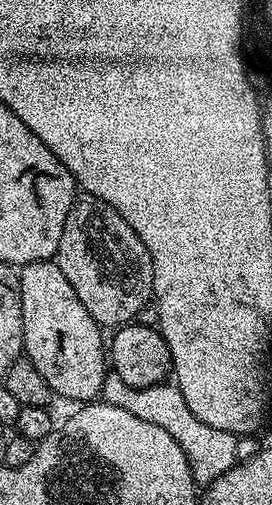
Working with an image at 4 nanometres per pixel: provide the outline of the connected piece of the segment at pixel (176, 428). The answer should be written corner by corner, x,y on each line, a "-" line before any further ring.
109,372
104,379
103,400
114,407
122,407
122,411
130,411
138,419
146,419
146,423
154,423
154,427
162,427
186,451
186,459
190,463
190,471
194,475
197,486
212,485
226,471
230,471
238,463
241,456
237,434
230,431
218,431
218,427
210,427
210,423
202,423
190,407
186,407
186,399
182,399
179,384
165,383
150,387
130,387
118,379
118,375

